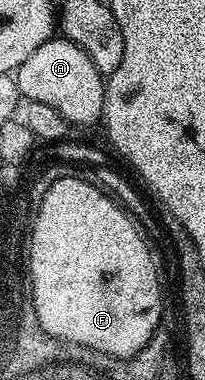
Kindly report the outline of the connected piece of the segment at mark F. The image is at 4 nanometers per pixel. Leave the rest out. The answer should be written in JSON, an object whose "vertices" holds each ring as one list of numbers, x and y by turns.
{"vertices":[[73,177,58,179,45,192,44,201,39,206,39,213,36,214,34,225,31,229,31,248,34,252,34,281,36,287,36,305,39,308,39,315,42,317,43,325,52,333,59,333,62,336,75,337,75,340,86,341,91,345,100,345,100,348,114,350,115,353,131,353,131,350,139,348,139,345,146,347,150,337,160,328,159,316,163,313,163,289,159,286,159,273,155,270,156,258,150,251,144,249,142,241,135,236,131,225,116,212,111,205,104,201,103,197,95,193,94,189,88,189,81,184,80,180]]}

